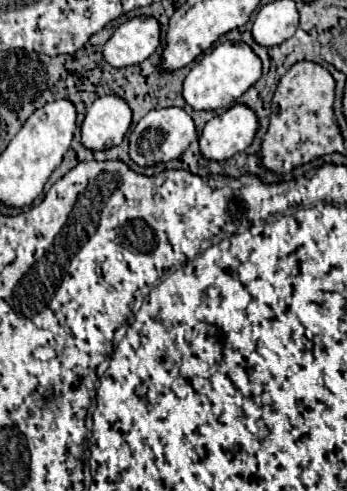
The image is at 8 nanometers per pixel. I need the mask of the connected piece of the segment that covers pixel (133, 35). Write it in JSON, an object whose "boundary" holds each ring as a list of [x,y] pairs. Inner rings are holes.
{"boundary":[[[133,17],[117,27],[103,47],[103,57],[113,67],[145,61],[161,45],[161,25],[155,17]]]}

